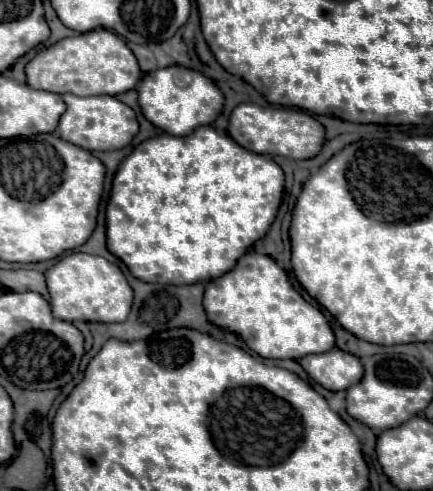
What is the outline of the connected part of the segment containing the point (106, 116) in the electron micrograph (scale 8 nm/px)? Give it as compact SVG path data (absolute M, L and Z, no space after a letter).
M64 94L62 96L66 102L66 112L60 116L60 124L56 134L62 140L68 140L84 150L120 150L132 142L132 138L138 134L140 124L136 120L136 114L130 106L124 102L116 100L114 96L74 96L74 94Z

